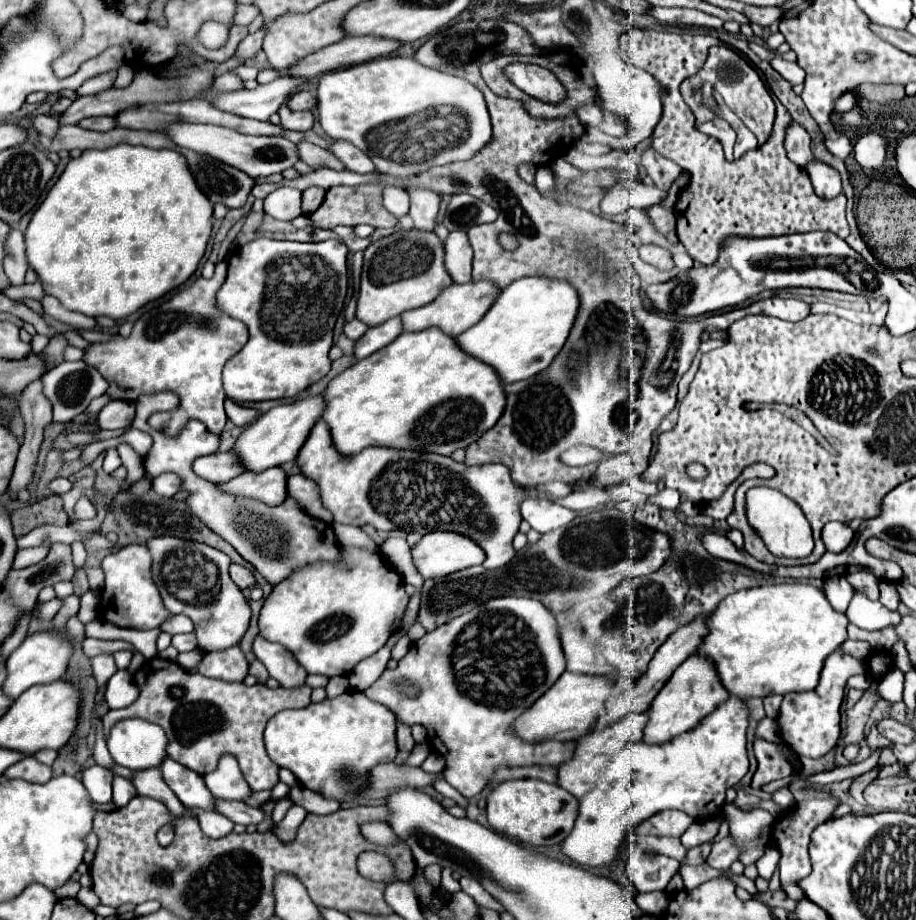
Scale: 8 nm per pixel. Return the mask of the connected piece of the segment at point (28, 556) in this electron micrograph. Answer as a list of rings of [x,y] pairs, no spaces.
[[[34,547],[34,549],[20,549],[18,553],[16,553],[16,559],[14,559],[14,569],[22,569],[22,567],[26,567],[26,565],[32,565],[32,563],[40,563],[40,559],[48,553],[48,549],[50,547]]]

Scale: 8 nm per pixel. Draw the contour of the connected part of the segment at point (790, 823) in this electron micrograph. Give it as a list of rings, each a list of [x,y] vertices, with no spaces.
[[[834,797],[830,799],[814,799],[814,801],[806,801],[806,803],[798,803],[796,809],[786,815],[786,817],[778,817],[774,821],[774,829],[772,829],[772,843],[782,851],[782,857],[780,857],[780,863],[778,863],[778,869],[780,869],[780,883],[782,883],[782,889],[786,891],[786,895],[794,901],[800,901],[804,897],[802,889],[800,889],[800,879],[808,877],[810,875],[810,859],[808,859],[808,843],[810,843],[810,833],[820,825],[824,823],[826,819],[832,817],[832,811],[834,807],[838,805],[838,801]]]

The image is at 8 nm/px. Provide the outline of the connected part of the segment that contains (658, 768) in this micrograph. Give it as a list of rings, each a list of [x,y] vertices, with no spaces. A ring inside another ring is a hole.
[[[730,697],[714,711],[714,715],[704,719],[704,723],[700,723],[700,727],[696,727],[692,733],[684,733],[664,745],[646,745],[640,741],[624,747],[618,755],[612,757],[600,783],[594,785],[592,791],[588,791],[580,799],[576,825],[572,833],[560,843],[560,851],[582,867],[606,867],[620,855],[628,831],[660,811],[680,809],[694,821],[708,821],[722,817],[722,807],[726,803],[726,789],[736,785],[748,773],[746,727],[748,727],[748,709],[744,701]]]

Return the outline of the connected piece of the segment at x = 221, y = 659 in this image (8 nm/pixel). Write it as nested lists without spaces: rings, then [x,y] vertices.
[[[240,647],[214,651],[212,655],[204,653],[202,663],[198,665],[198,673],[224,681],[244,681],[244,677],[248,675],[248,661]]]

